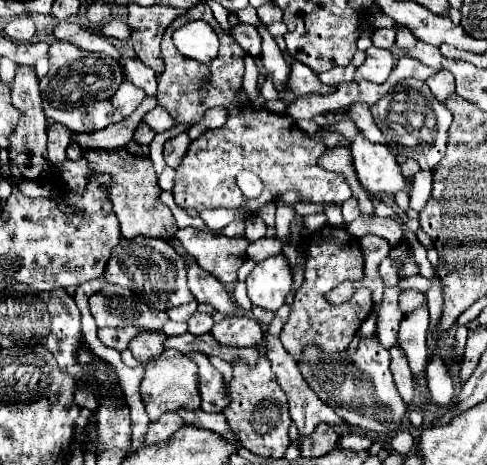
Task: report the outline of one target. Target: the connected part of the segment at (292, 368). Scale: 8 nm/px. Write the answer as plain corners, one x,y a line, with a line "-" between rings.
283,305
275,312
275,317
272,322
267,325
266,355
268,355
270,363
272,363
272,371
274,371
276,379
278,379
278,383
280,383
280,387
282,387
282,389
286,391
286,395
288,395
290,415
292,415
292,421
296,423
296,427
298,427
298,433
300,433
302,437
308,437
308,435
312,435
312,431
316,429
316,425
322,422
329,425
349,425
346,421
340,419
340,415
338,415
330,405
326,405
324,401
320,401
320,399
310,391
310,387
306,385
306,381
302,379
302,375
300,375
300,371
298,371
296,361
294,361
294,359
292,359
292,355
284,349
280,341
280,332
284,327
284,323
286,323
286,319
288,319
288,313
290,313
290,307

